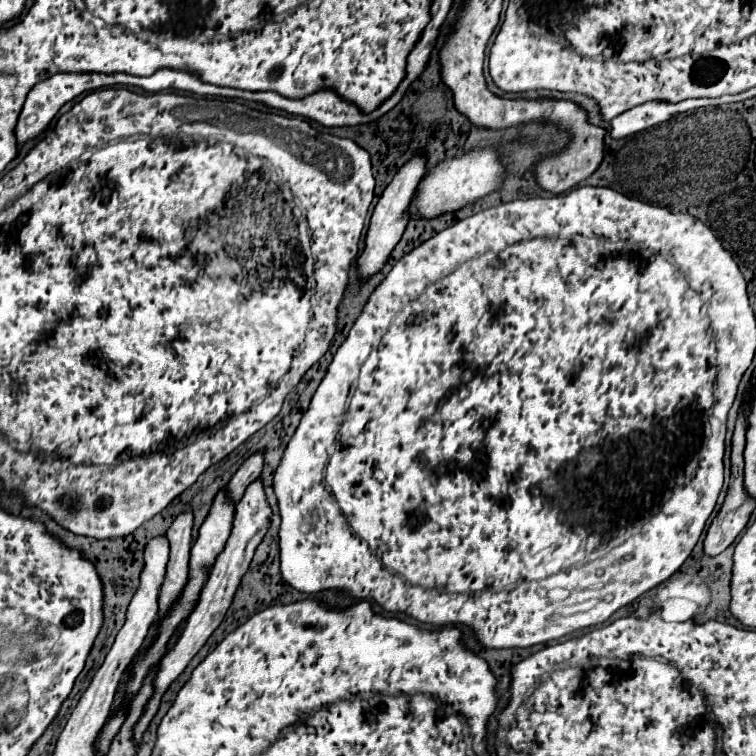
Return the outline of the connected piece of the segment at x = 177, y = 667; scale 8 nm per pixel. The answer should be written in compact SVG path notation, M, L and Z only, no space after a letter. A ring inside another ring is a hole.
M255 480L253 484L249 484L249 488L245 490L245 496L243 500L235 506L235 518L233 518L233 528L231 528L231 536L223 548L223 552L217 556L213 568L211 568L211 574L201 590L201 596L199 596L199 602L193 610L193 614L189 614L187 618L187 626L183 630L183 634L179 636L177 640L177 646L167 652L163 658L161 658L161 668L159 668L159 674L157 674L157 692L153 694L153 702L149 704L149 710L147 714L137 722L137 728L135 728L135 742L139 744L141 742L141 734L147 730L151 718L155 716L157 708L159 708L159 700L163 696L163 692L169 688L169 684L185 670L185 666L189 664L189 660L199 652L199 648L205 644L205 640L211 636L211 632L221 624L221 620L225 618L225 612L233 600L233 594L241 582L241 576L247 572L247 566L253 558L253 552L255 548L259 546L259 542L263 540L263 536L267 534L267 528L269 528L269 518L271 518L271 508L265 500L265 494L263 494L263 484L261 480Z

